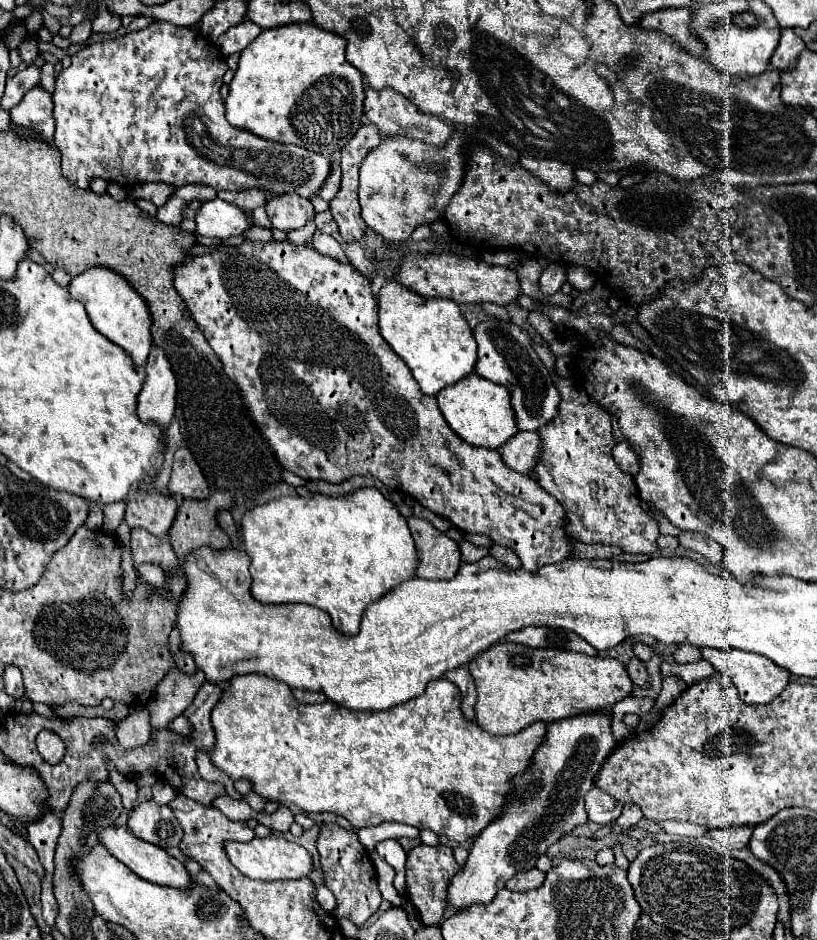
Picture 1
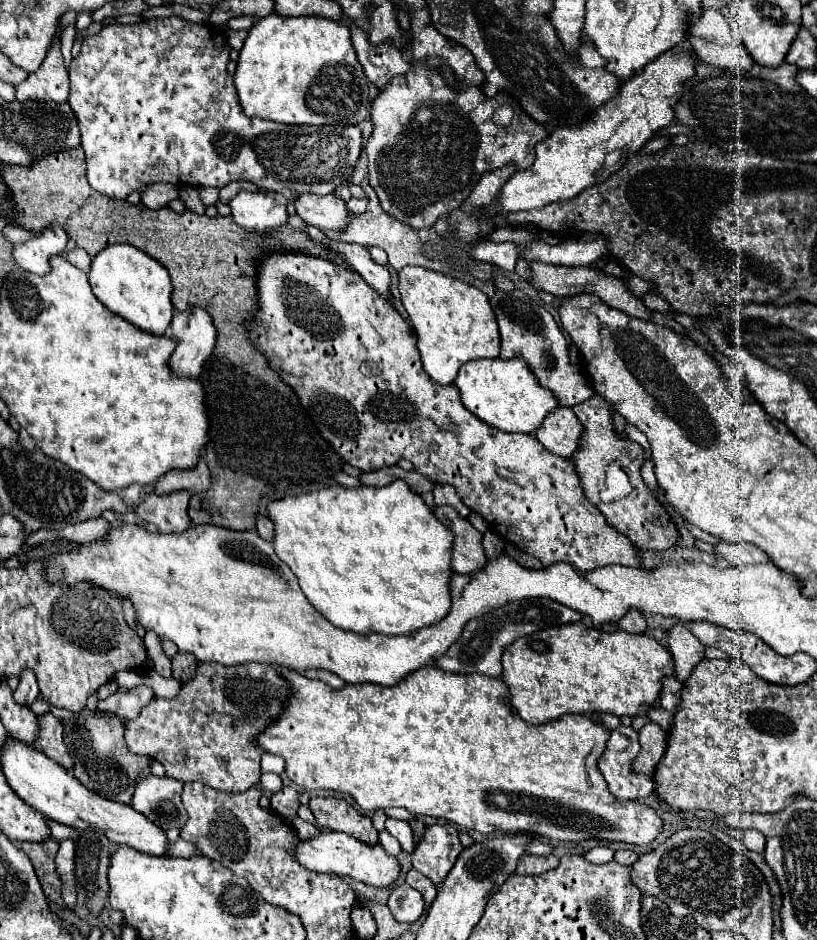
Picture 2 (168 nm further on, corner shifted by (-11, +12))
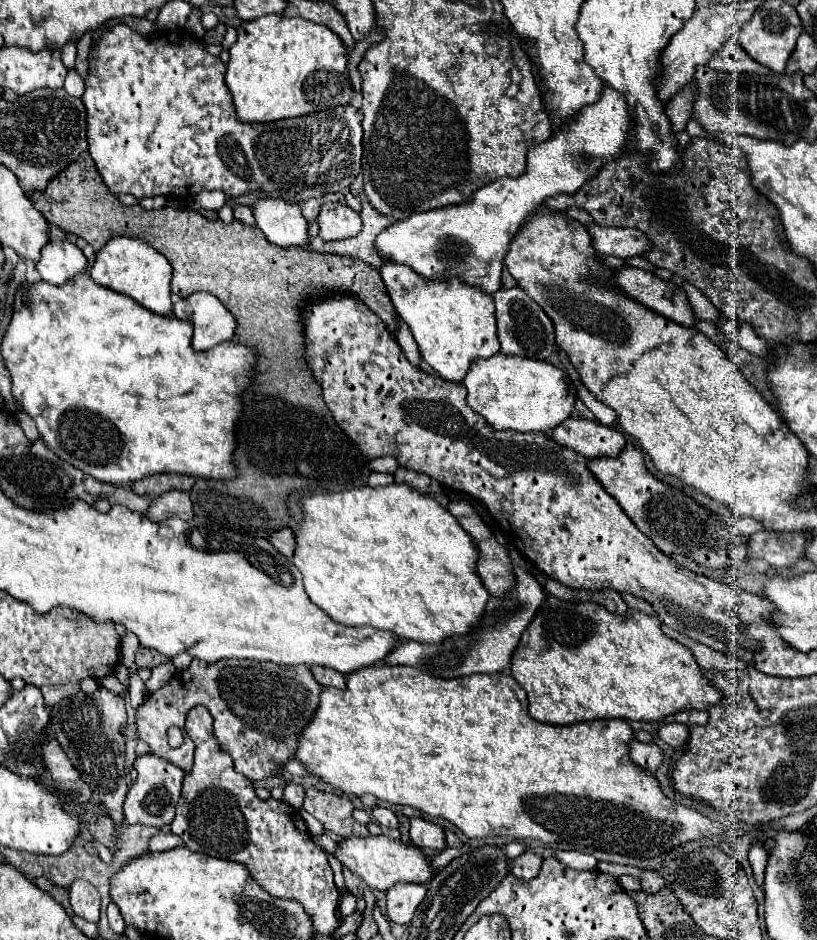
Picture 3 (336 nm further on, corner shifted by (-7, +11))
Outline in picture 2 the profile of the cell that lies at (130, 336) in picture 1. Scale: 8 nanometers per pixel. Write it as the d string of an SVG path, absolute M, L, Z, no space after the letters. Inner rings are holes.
M112 244L92 258L92 270L88 276L94 296L102 300L108 310L118 312L132 324L140 324L146 332L164 334L168 330L174 314L170 302L172 282L168 270L158 260L130 244Z

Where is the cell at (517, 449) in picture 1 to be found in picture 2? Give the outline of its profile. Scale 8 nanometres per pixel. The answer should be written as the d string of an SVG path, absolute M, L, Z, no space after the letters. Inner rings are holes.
M560 406L542 422L542 426L536 430L536 438L550 450L552 454L566 456L570 458L574 450L580 446L580 436L582 436L582 422L576 418L572 408Z

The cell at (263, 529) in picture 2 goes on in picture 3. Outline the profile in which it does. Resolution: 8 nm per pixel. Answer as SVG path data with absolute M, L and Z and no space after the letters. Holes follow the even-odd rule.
M280 529L274 531L272 535L268 535L268 541L276 547L276 551L280 551L284 557L292 557L292 549L294 549L294 533L290 529Z

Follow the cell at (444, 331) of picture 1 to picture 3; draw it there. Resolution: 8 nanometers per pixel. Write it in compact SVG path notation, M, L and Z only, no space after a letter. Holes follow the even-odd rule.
M384 263L380 267L380 277L386 285L386 291L394 303L396 313L408 323L418 349L422 353L422 359L446 381L462 381L470 363L478 357L492 357L500 351L498 335L496 335L496 319L494 319L494 301L488 293L482 293L478 287L470 287L462 283L460 279L448 277L444 281L434 279L422 279L416 271L410 271L410 267L400 263Z

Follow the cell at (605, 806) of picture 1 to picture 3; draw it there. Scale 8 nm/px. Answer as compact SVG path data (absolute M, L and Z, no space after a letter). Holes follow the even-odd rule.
M632 739L628 755L634 765L642 767L648 773L654 773L662 763L662 749L656 743L640 743Z

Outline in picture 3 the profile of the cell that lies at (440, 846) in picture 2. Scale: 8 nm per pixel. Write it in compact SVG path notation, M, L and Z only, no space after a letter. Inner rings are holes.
M422 817L410 819L410 839L418 849L434 849L434 851L446 849L444 829Z

